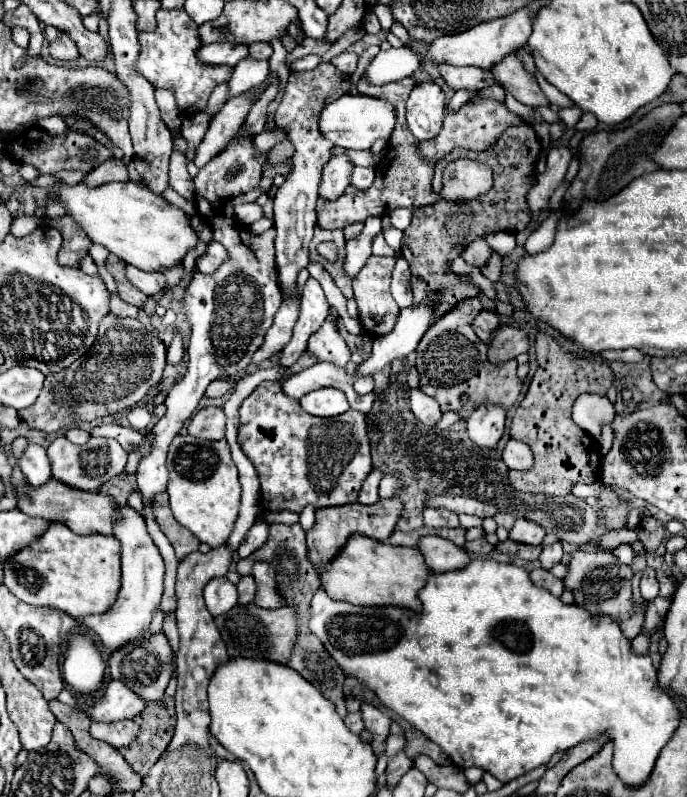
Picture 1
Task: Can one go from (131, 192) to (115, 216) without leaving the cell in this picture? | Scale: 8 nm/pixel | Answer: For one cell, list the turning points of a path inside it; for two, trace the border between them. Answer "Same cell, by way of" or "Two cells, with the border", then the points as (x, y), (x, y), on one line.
Same cell, by way of (116, 202)

